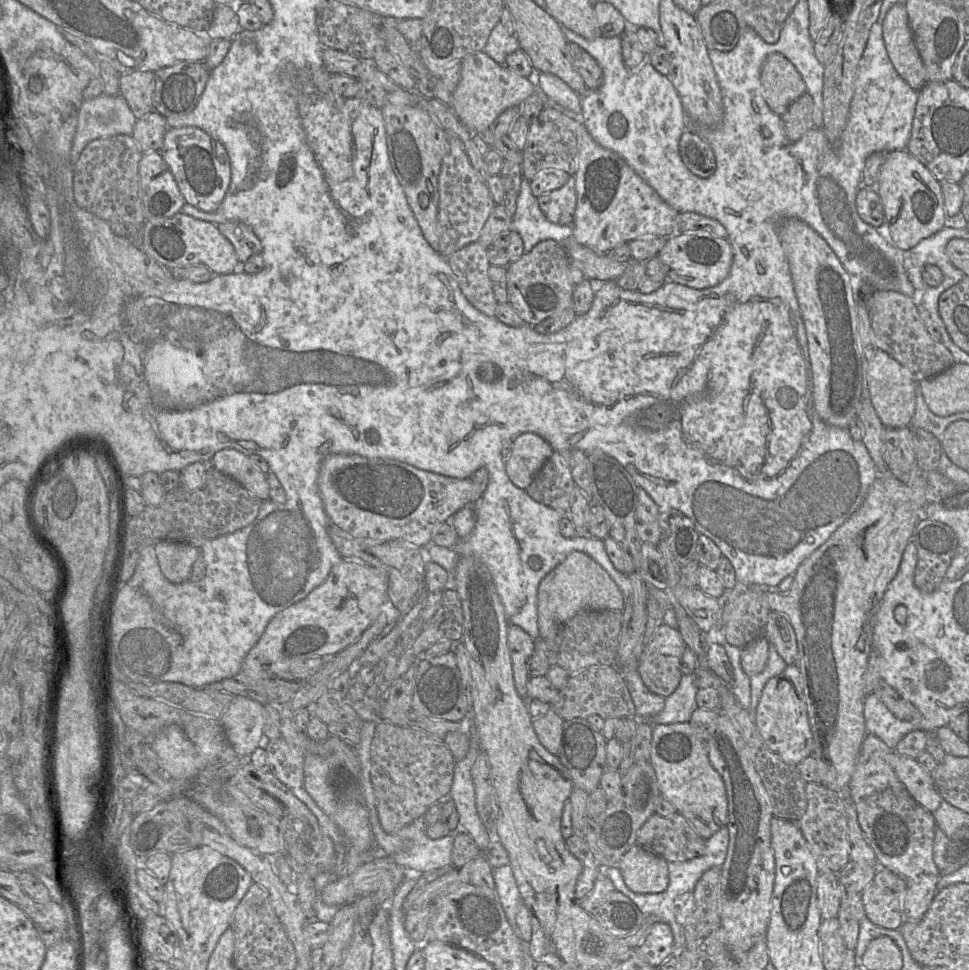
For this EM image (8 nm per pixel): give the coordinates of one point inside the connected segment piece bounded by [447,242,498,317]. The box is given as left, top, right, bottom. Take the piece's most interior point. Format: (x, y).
(470, 264)

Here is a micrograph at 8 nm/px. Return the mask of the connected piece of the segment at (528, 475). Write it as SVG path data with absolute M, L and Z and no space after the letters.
M525 432L512 440L512 450L505 469L512 483L525 490L533 481L554 449L540 435Z

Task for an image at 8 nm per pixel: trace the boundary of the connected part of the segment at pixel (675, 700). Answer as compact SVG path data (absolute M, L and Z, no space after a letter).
M683 674L676 690L665 697L663 710L648 720L653 725L689 722L693 712L699 708L696 703L697 690L693 674Z

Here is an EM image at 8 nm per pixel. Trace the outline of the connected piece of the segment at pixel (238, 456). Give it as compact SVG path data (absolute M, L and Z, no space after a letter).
M225 448L216 452L209 462L204 463L210 463L210 467L232 477L255 497L261 500L270 499L266 474L244 453Z

